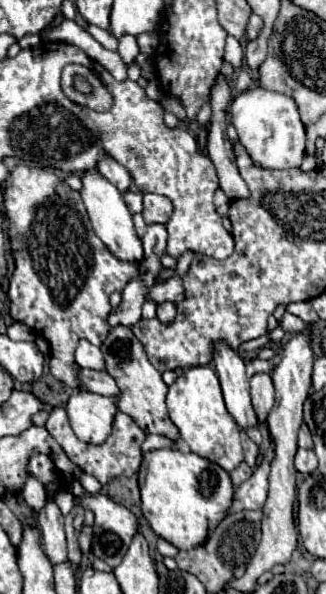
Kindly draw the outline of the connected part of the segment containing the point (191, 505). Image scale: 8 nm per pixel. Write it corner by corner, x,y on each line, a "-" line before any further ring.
178,449
146,451
138,471
138,485
142,493
142,515
154,533
182,551
202,545
210,531
224,519
232,503
230,475
216,463

